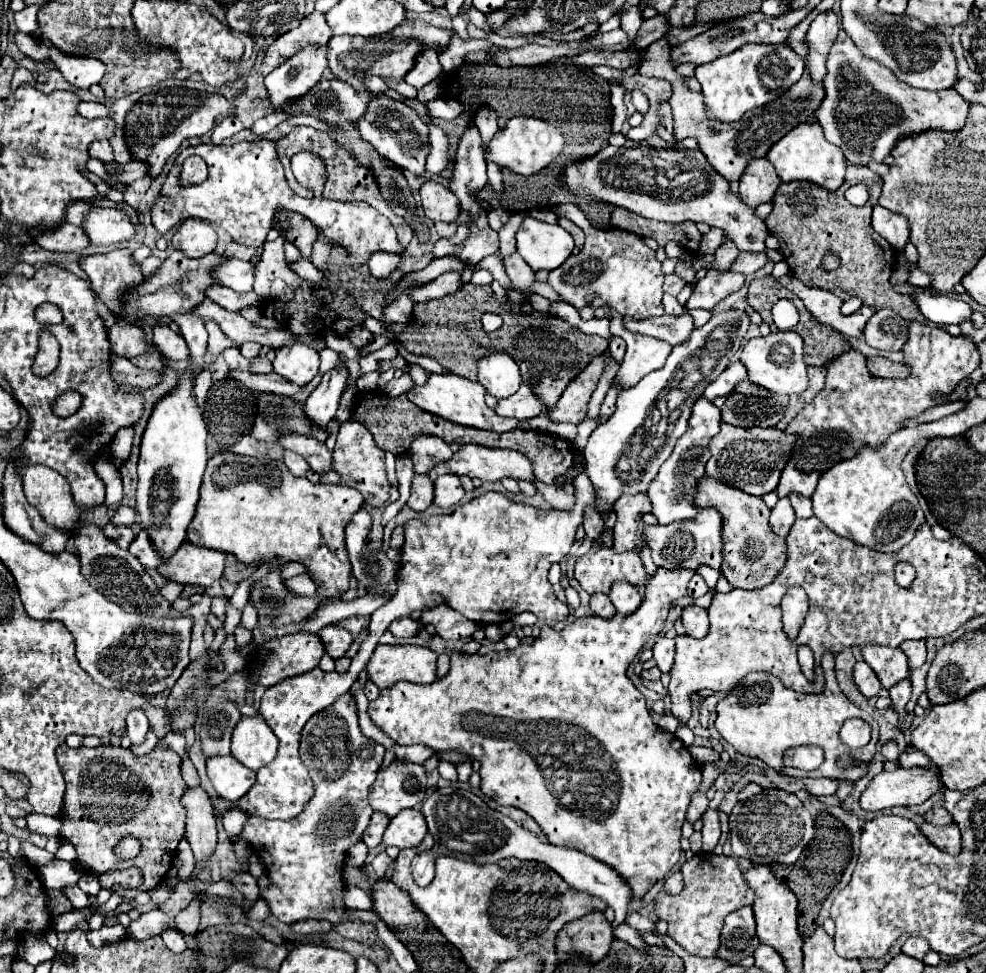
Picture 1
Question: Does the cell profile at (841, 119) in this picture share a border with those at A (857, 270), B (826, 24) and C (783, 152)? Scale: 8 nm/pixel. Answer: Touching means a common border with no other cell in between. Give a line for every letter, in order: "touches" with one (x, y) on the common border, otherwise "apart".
A: touches (857, 164)
B: touches (826, 55)
C: touches (832, 143)

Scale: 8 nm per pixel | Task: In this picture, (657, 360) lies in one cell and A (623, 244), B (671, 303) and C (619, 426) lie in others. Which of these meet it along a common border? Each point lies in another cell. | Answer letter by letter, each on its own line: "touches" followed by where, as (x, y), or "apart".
A: touches (616, 310)
B: apart
C: touches (651, 372)

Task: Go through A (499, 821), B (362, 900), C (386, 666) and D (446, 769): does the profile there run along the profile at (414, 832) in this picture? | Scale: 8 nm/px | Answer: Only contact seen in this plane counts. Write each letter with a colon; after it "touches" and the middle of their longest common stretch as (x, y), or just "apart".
A: touches (425, 821)
B: apart
C: apart
D: apart

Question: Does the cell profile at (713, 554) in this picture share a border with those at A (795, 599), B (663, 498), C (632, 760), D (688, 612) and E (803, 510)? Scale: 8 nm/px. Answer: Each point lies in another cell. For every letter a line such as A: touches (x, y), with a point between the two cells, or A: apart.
A: apart
B: touches (679, 519)
C: touches (677, 568)
D: apart
E: apart

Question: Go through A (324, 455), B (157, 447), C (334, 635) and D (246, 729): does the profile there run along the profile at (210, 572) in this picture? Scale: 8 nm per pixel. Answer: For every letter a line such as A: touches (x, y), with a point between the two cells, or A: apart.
A: apart
B: touches (174, 553)
C: apart
D: apart

